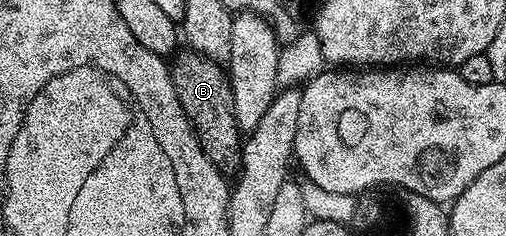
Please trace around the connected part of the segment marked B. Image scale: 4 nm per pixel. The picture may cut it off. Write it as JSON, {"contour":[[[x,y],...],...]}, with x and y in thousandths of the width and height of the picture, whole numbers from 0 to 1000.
{"contour":[[[360,216],[334,258],[348,415],[356,415],[356,449],[395,602],[395,636],[411,653],[411,686],[419,686],[441,746],[460,750],[478,703],[482,564],[466,517],[449,292],[423,254],[403,246],[393,220]]]}

